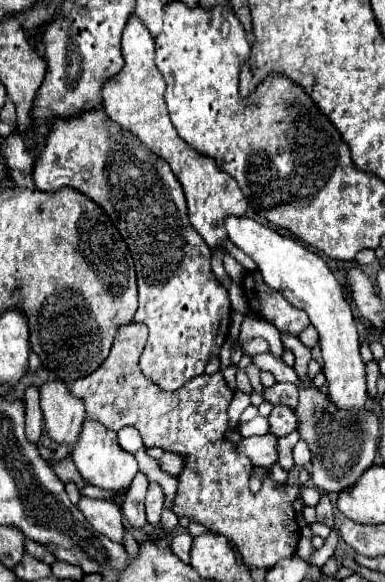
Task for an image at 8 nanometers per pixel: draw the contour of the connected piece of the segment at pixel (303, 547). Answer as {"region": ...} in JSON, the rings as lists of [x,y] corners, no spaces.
{"region":[[[300,537],[296,548],[296,554],[299,555],[303,560],[307,561],[309,557],[313,555],[313,552],[314,548],[310,539]]]}

